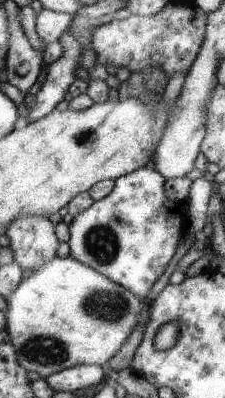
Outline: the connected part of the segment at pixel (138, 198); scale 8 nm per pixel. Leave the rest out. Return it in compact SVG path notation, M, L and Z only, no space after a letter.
M140 167L128 174L119 176L115 180L112 192L94 201L92 206L68 219L69 239L67 240L71 253L70 257L96 269L96 272L107 276L112 282L130 289L137 297L146 299L150 288L162 272L166 270L168 262L176 254L180 238L182 238L182 222L186 220L189 204L186 200L176 200L172 194L166 197L164 183L167 180L156 170Z

